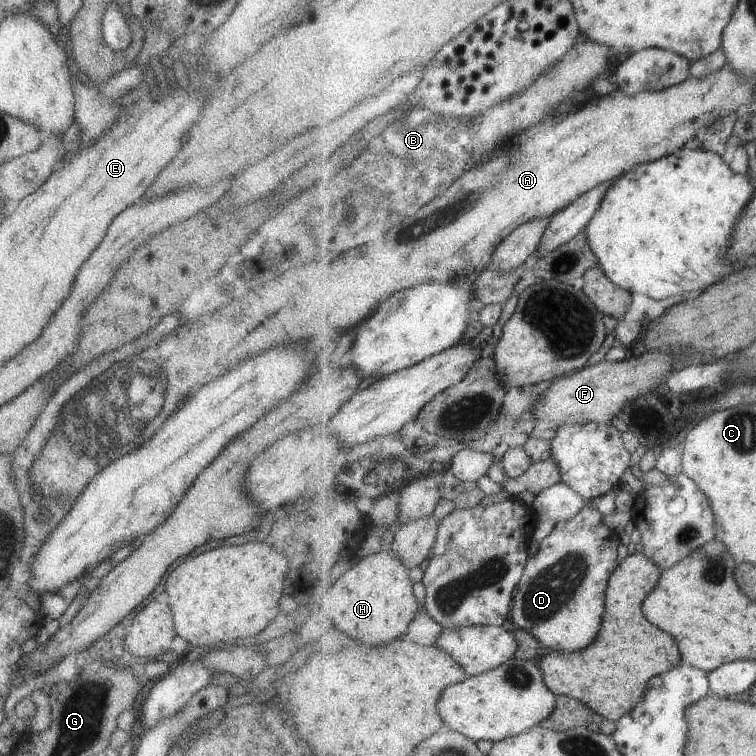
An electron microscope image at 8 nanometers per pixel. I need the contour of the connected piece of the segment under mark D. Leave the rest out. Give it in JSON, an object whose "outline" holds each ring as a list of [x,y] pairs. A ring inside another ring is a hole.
{"outline":[[[588,502],[579,514],[556,523],[553,532],[544,538],[538,551],[529,557],[522,581],[514,594],[512,620],[521,629],[538,638],[546,651],[575,653],[591,646],[599,634],[606,609],[606,590],[619,566],[619,534],[604,523],[604,515]]]}

